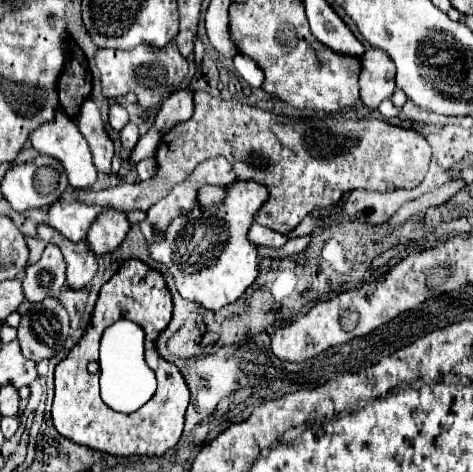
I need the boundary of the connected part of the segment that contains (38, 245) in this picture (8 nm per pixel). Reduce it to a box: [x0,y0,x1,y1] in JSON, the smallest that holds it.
[26,238,44,264]

